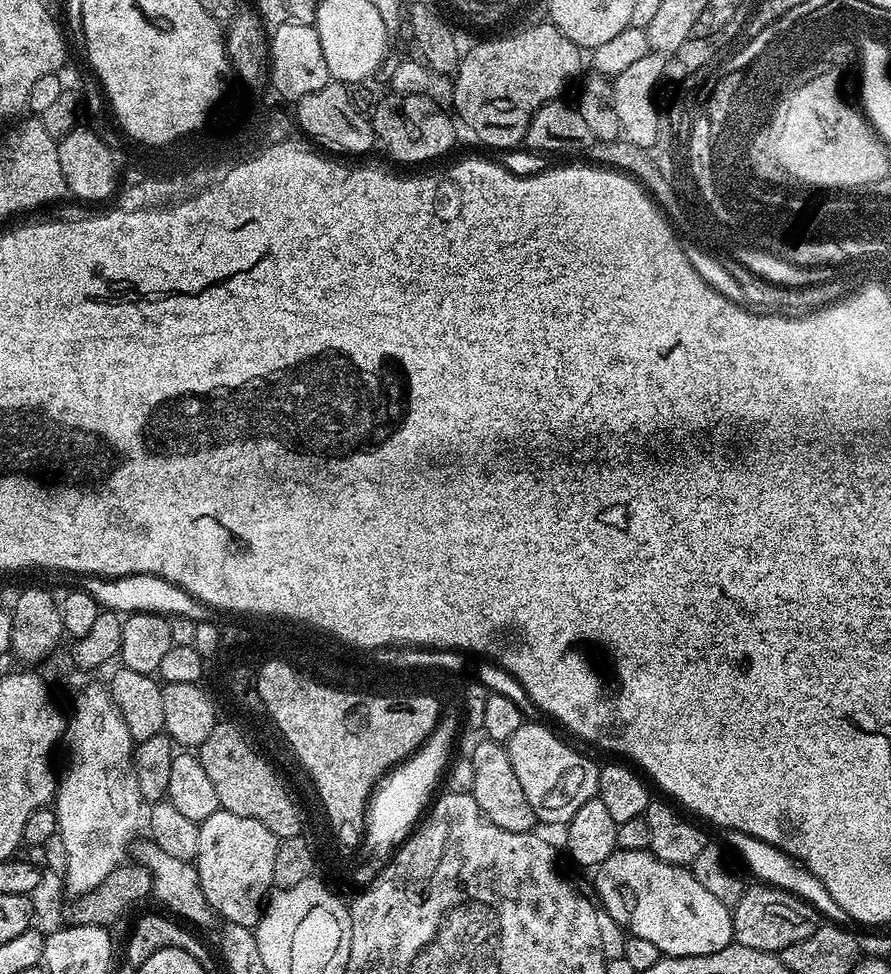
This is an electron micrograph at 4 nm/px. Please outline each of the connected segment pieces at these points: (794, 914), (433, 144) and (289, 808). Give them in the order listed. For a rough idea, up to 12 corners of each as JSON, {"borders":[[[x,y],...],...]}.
{"borders":[[[763,882],[731,905],[735,943],[773,954],[806,938],[816,912]],[[389,95],[371,113],[377,141],[404,164],[456,144],[431,95]],[[217,722],[198,755],[223,811],[301,835],[289,785]]]}

